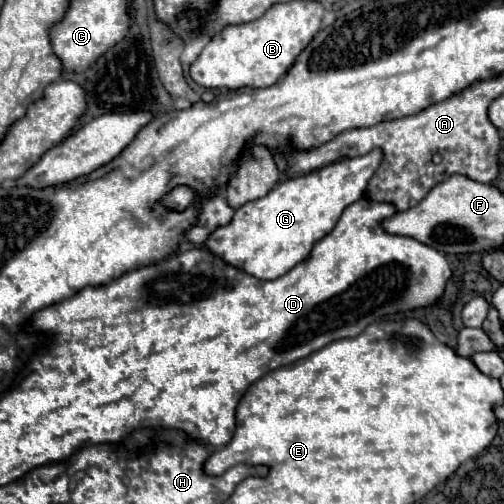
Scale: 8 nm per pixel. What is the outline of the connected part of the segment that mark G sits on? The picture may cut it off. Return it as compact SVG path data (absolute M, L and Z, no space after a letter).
M373 149L367 155L341 159L311 173L289 177L277 183L265 197L239 207L231 223L217 227L205 245L223 261L257 279L277 279L307 259L313 245L335 227L343 209L363 197L381 159L383 151Z

